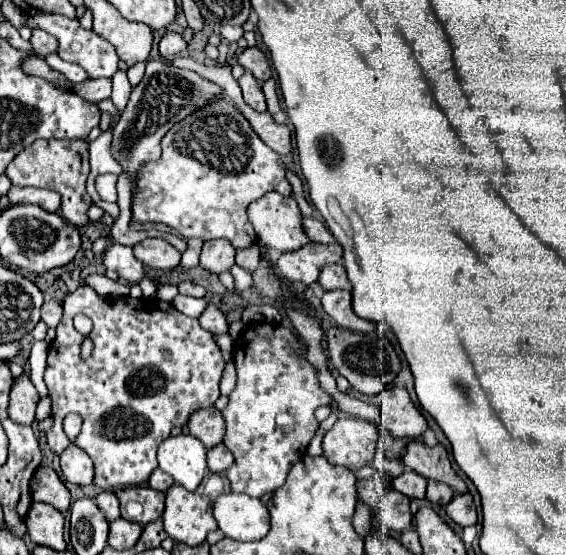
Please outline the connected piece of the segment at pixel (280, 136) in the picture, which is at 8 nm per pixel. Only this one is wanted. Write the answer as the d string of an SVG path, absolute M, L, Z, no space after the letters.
M240 102L236 104L238 110L248 118L250 126L254 128L254 132L260 136L260 140L270 146L274 152L278 152L280 156L286 156L292 150L290 144L290 130L286 124L276 124L272 120L272 116L268 112L254 112L252 108L248 108L248 104Z

